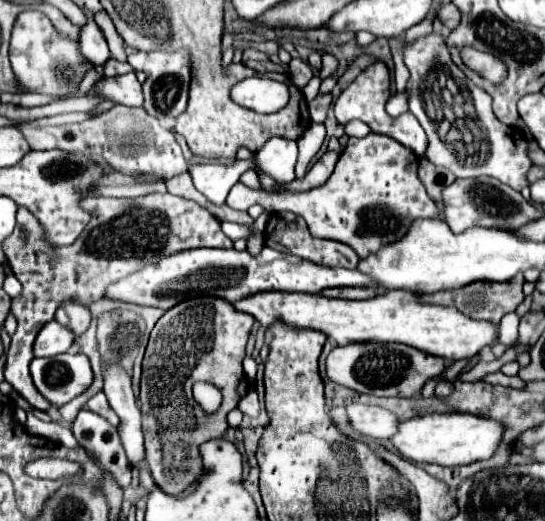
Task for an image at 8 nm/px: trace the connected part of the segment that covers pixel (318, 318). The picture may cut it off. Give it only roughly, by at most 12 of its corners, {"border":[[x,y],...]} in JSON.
{"border":[[270,290],[236,300],[338,346],[400,342],[450,362],[498,336],[406,290],[370,300]]}

